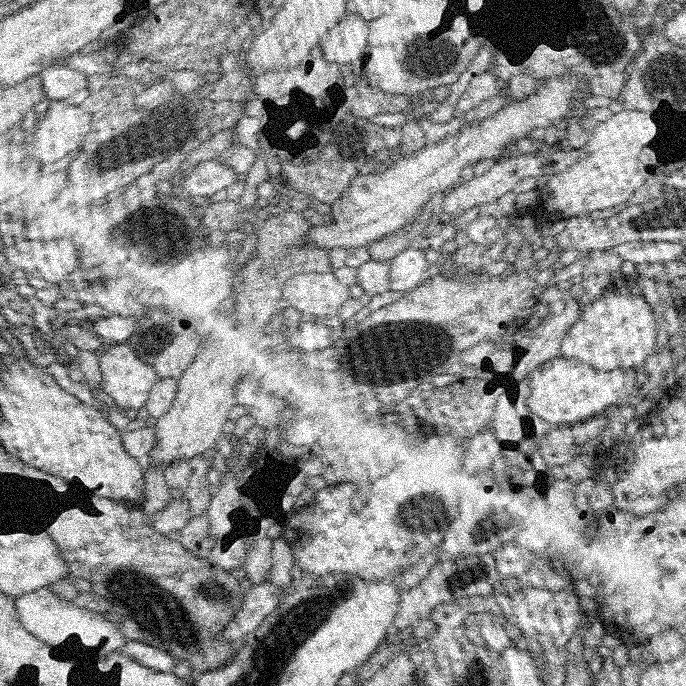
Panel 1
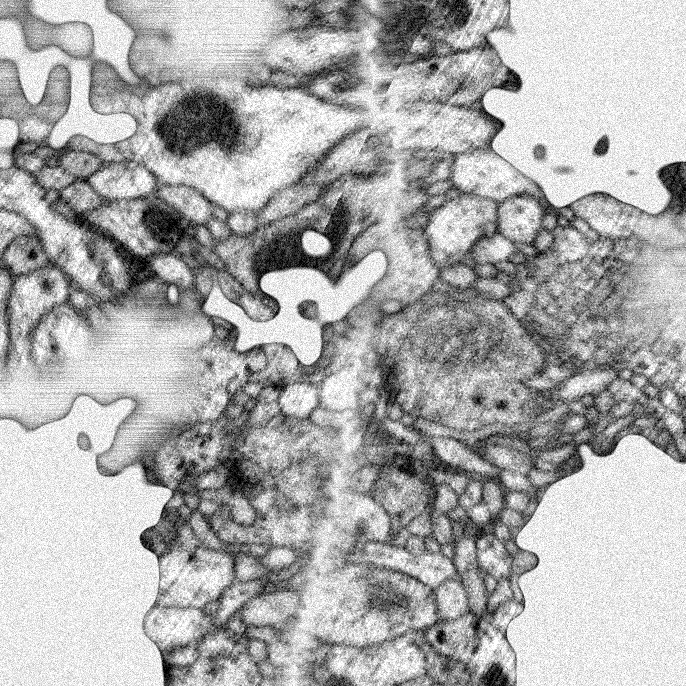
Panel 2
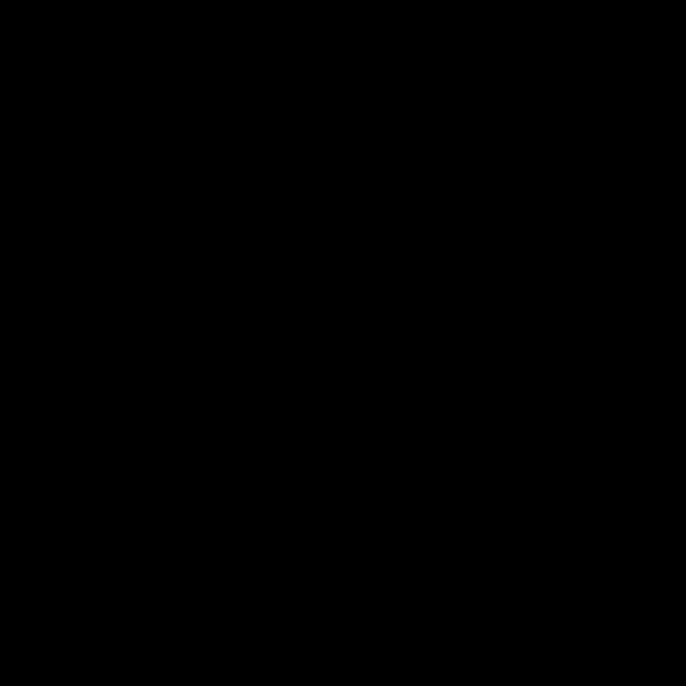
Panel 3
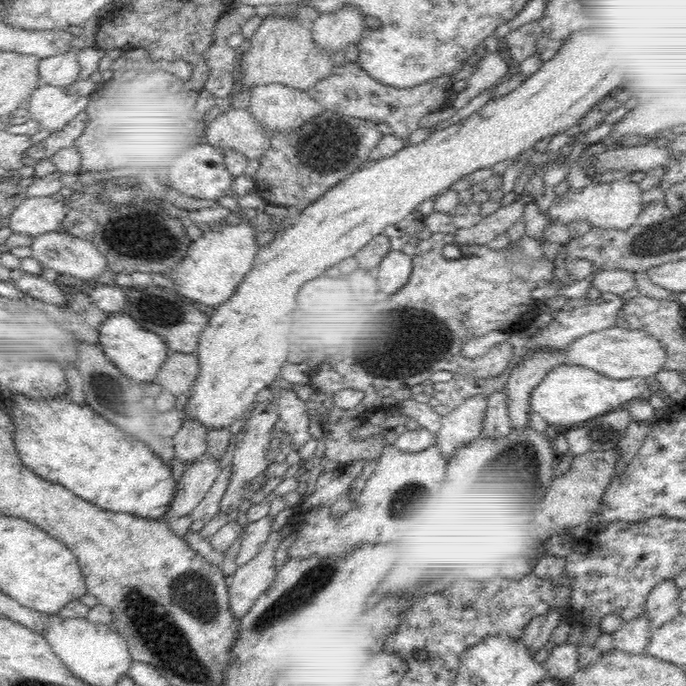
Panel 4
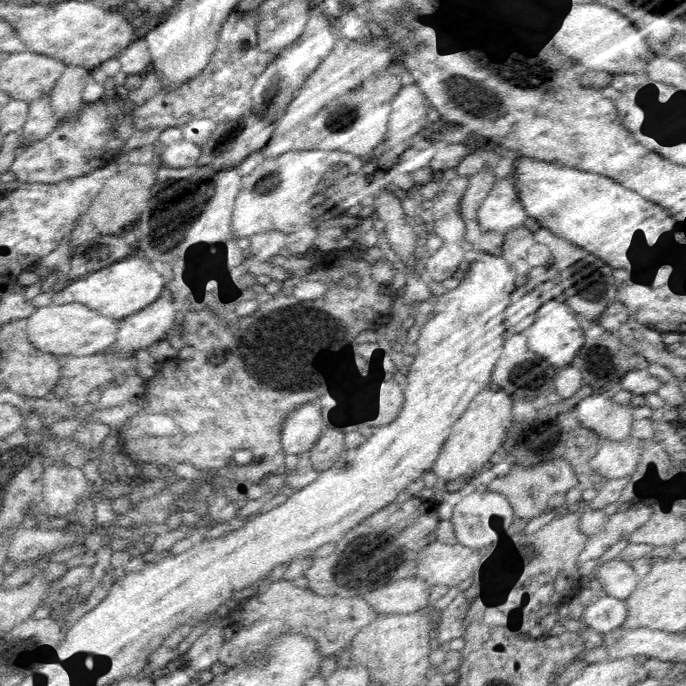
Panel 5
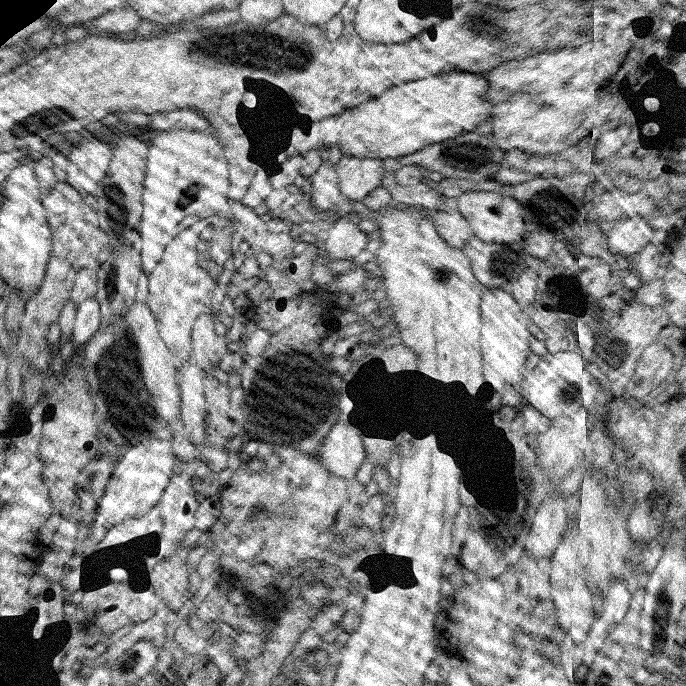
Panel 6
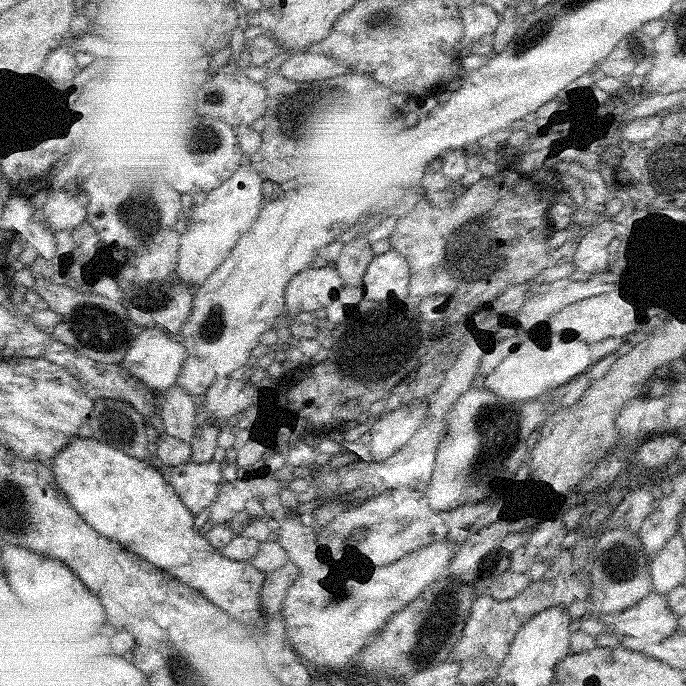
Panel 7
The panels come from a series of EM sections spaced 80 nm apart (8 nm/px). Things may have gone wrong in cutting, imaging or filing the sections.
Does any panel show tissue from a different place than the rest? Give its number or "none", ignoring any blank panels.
2

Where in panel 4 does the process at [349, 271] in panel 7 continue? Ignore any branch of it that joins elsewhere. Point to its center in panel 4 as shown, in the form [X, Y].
[369, 259]

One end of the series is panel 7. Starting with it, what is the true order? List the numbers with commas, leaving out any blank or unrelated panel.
7, 6, 5, 4, 1

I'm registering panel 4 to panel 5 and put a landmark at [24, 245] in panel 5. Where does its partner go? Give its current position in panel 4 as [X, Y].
[678, 442]

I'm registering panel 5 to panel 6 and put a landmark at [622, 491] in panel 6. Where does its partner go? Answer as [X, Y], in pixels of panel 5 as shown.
[437, 665]

